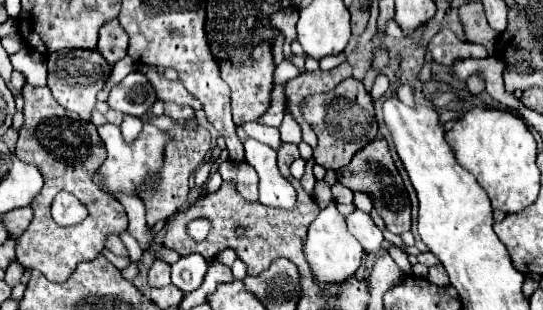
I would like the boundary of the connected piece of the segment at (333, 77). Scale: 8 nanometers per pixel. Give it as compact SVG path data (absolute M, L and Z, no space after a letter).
M343 62L341 66L337 66L329 72L321 72L321 70L305 71L285 84L285 104L291 106L291 112L293 112L295 120L299 122L299 126L303 130L303 142L307 142L311 148L317 146L317 136L311 130L309 122L305 122L305 118L303 118L303 102L305 102L303 98L307 98L311 94L319 94L319 92L331 92L345 78L351 78L349 62Z

